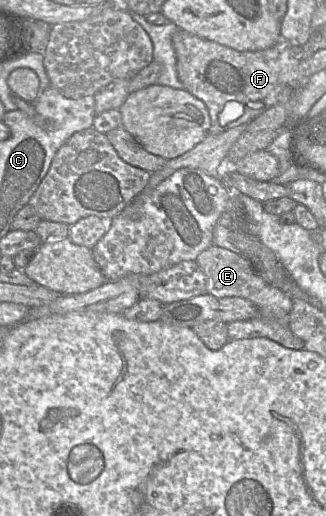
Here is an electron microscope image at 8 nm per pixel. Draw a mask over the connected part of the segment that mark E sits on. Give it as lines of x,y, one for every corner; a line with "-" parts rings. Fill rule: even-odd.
211,245
198,255
196,261
207,277
208,294
219,298
241,297
251,301
258,309
259,315
255,318
228,323
229,340
266,337
287,348
304,349
304,342
295,336
289,327
292,308
291,296
282,289
267,283
257,272
252,262
243,254

